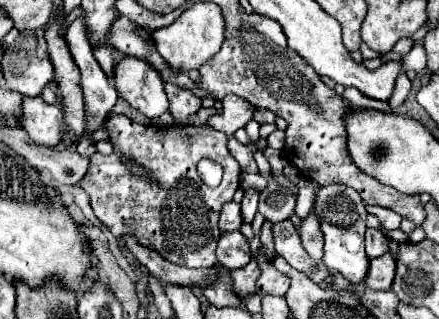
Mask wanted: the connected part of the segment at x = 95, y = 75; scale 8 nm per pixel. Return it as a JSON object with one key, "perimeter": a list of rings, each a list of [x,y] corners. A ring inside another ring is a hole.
{"perimeter":[[[76,18],[70,26],[68,26],[68,32],[66,32],[66,42],[70,46],[70,52],[74,56],[74,62],[78,64],[80,72],[82,72],[82,90],[84,90],[84,104],[86,104],[86,134],[84,138],[78,142],[76,146],[76,152],[82,154],[82,156],[92,156],[96,152],[96,144],[94,140],[90,138],[92,132],[100,130],[104,126],[104,116],[110,114],[110,110],[114,108],[116,100],[118,100],[118,92],[116,88],[108,82],[106,74],[102,72],[102,68],[98,66],[94,54],[92,54],[92,46],[88,42],[88,36],[86,36],[86,28],[84,28],[84,20],[82,18]]]}

